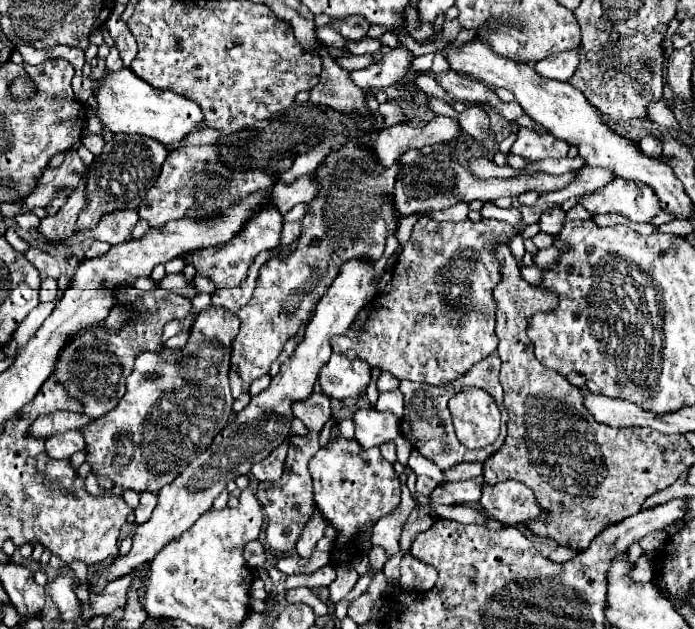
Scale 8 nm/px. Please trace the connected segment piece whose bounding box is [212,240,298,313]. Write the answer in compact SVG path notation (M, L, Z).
M298 240L291 243L286 249L276 253L273 251L266 251L266 253L260 253L254 263L252 263L252 271L248 275L248 279L244 279L242 287L234 287L234 289L218 289L214 295L212 295L212 305L214 307L224 307L232 313L238 313L242 307L248 305L248 301L252 299L252 293L254 293L254 287L256 287L256 281L258 281L258 271L260 271L260 265L264 265L270 257L282 257L286 258L290 255L290 251L296 249Z

